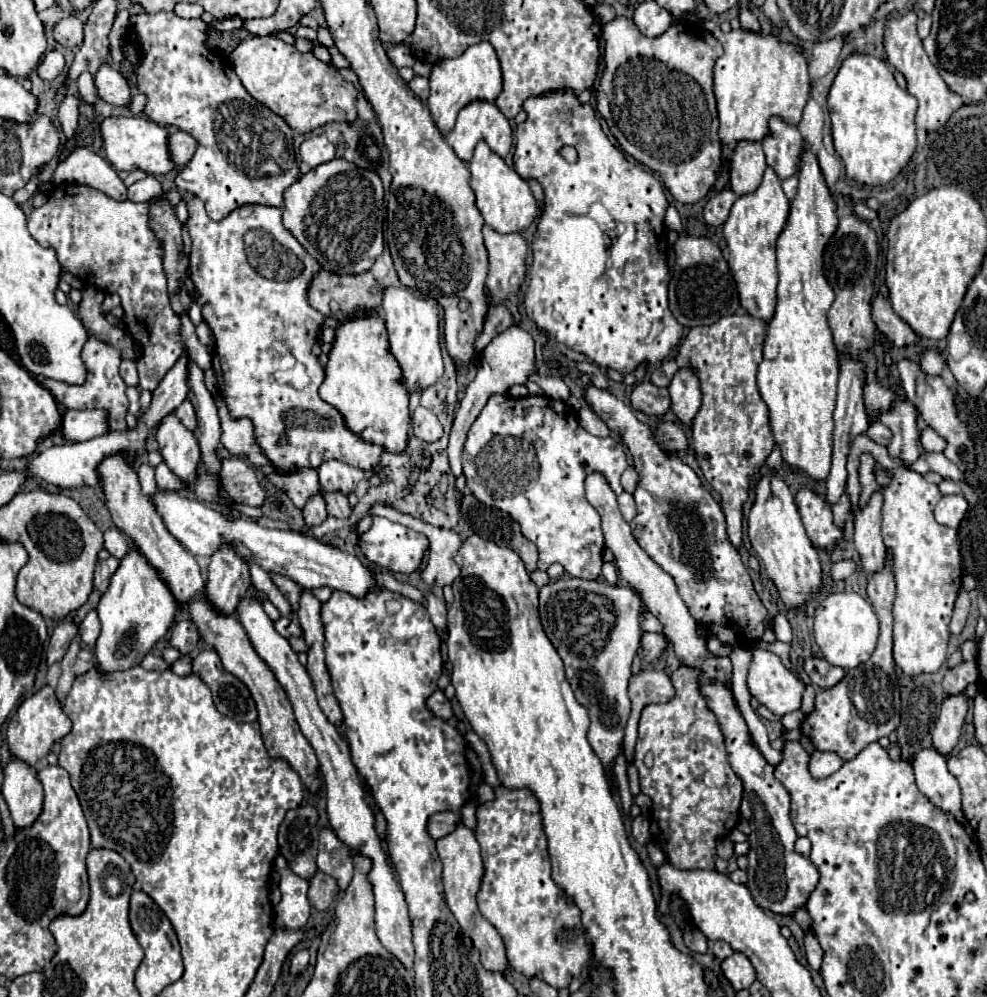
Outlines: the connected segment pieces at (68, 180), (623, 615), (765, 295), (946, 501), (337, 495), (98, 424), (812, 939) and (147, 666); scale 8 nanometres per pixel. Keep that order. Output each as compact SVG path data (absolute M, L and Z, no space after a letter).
M76 148L54 172L54 182L62 184L84 184L102 190L110 198L124 202L124 184L116 174L114 166L94 154L88 148Z
M566 576L540 588L542 628L564 660L566 680L572 686L576 700L588 710L588 742L606 770L612 768L614 758L620 752L630 716L628 680L642 638L642 606L642 596L632 586L608 588L606 584Z
M768 166L762 178L762 184L752 192L738 196L732 212L724 224L724 238L728 242L728 265L740 294L742 308L768 322L774 314L776 306L776 284L778 284L778 268L776 268L776 238L782 232L788 218L790 202L782 192L778 174Z
M942 496L942 500L934 510L934 516L936 522L950 528L958 528L966 510L968 510L968 502L964 496Z
M328 492L328 494L324 494L324 500L326 500L328 516L348 518L352 514L352 508L348 506L348 498L342 492Z
M66 410L62 416L62 436L72 442L92 440L110 432L110 414L108 410Z
M808 932L804 938L804 950L806 950L806 960L810 964L812 970L820 970L822 960L824 960L824 950L818 944L818 938L814 936L814 932Z
M148 654L140 666L142 666L144 670L166 670L166 668L168 668L168 664L164 662L164 658L154 656L154 654Z

